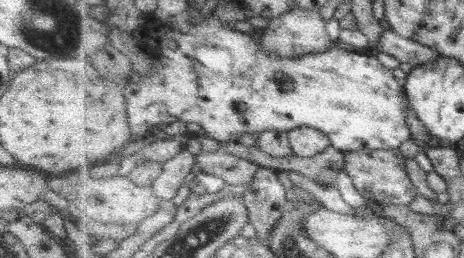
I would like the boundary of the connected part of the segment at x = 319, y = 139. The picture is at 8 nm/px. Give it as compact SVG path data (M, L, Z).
M297 128L289 134L295 155L302 158L314 158L332 146L330 137L317 128Z

